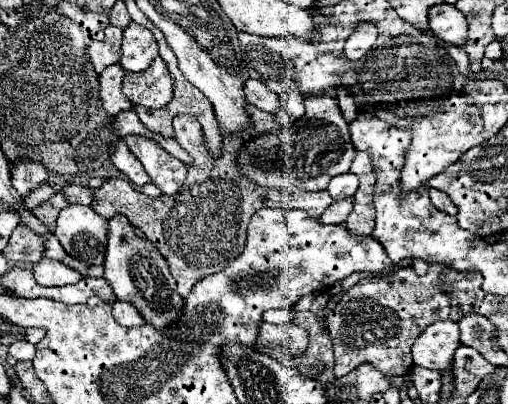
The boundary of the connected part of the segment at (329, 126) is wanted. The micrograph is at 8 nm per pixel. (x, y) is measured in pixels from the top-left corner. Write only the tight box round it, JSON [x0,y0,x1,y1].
[237,95,355,191]

